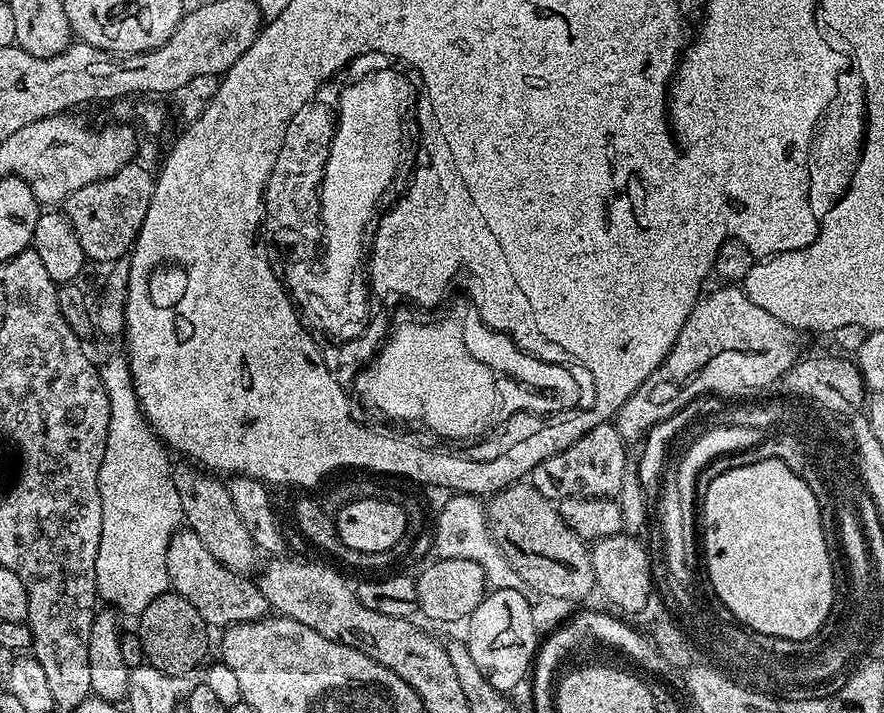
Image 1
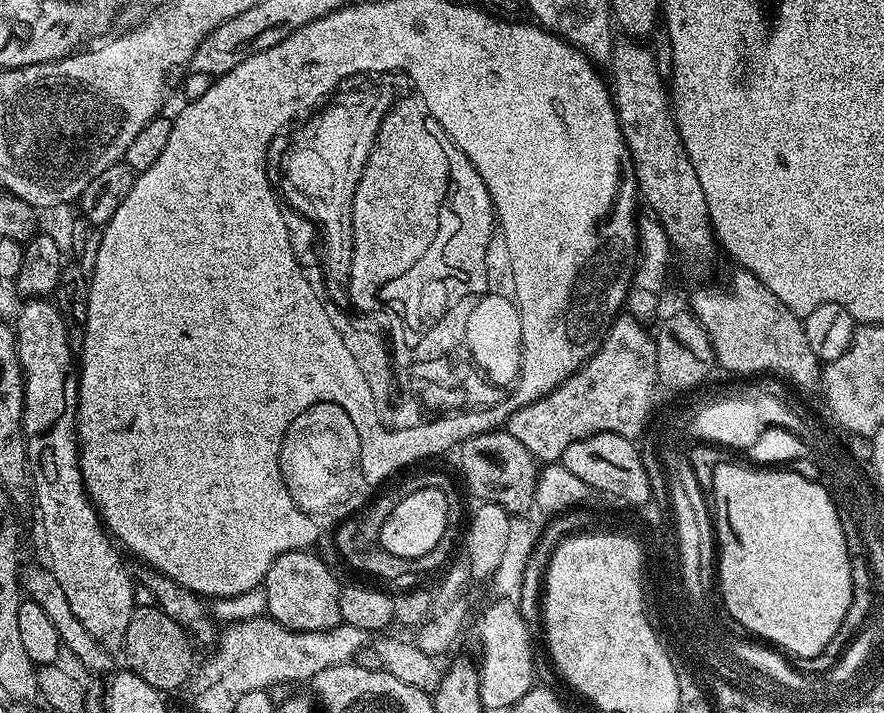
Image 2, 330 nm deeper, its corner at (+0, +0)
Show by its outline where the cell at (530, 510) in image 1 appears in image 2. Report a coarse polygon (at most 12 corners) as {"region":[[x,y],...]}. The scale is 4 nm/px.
{"region":[[506,430],[459,445],[480,502],[533,503],[538,461]]}

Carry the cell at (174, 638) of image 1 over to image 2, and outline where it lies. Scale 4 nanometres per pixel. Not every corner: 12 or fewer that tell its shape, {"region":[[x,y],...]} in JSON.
{"region":[[160,607],[126,626],[127,671],[171,694],[193,675],[188,632]]}

